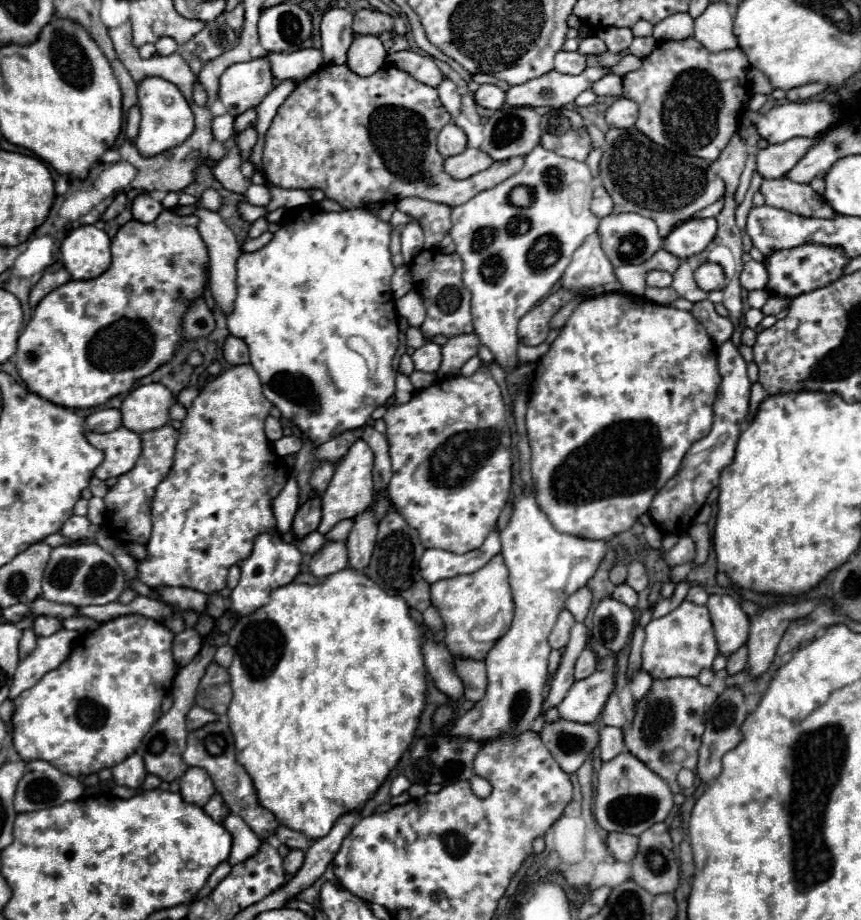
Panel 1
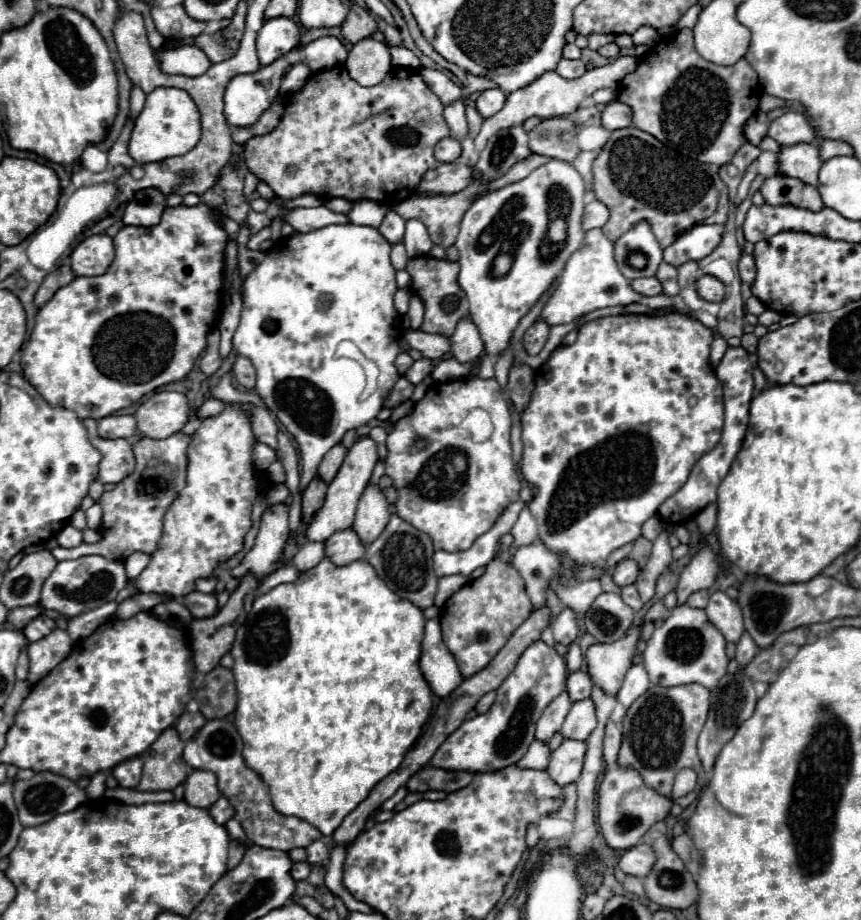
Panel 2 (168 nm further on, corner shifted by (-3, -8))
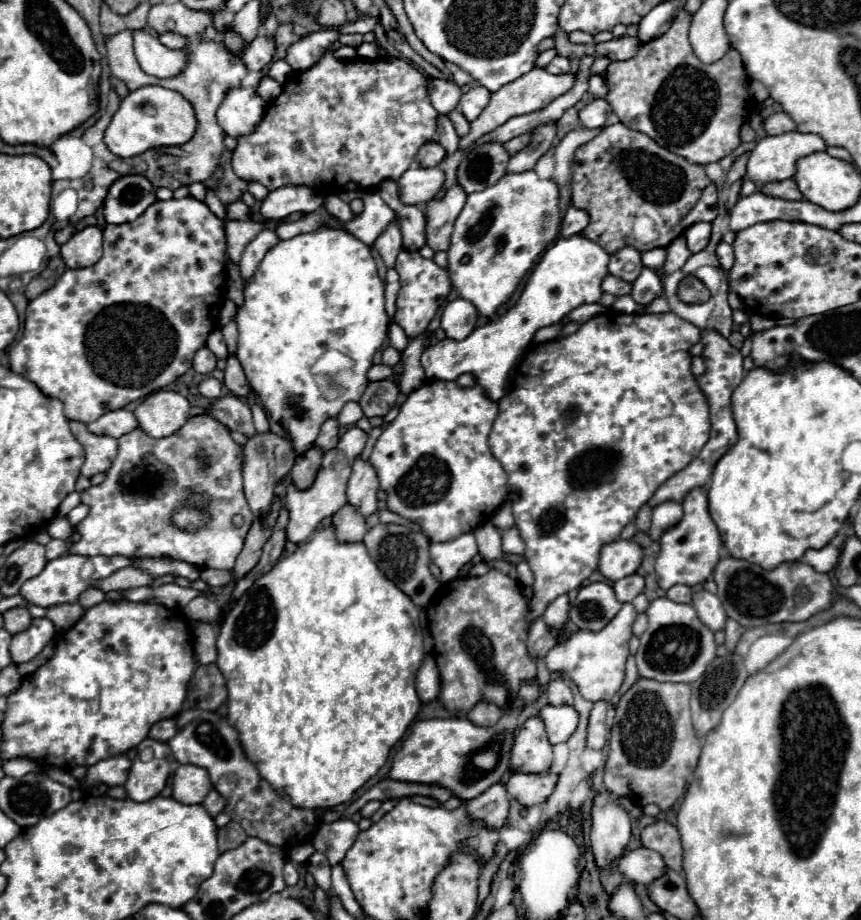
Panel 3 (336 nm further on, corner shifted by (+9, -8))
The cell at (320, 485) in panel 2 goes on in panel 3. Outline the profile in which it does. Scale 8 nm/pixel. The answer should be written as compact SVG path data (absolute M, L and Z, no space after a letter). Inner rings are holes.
M312 447L310 451L298 455L296 463L294 463L292 471L290 471L292 485L296 489L300 489L300 491L310 489L310 485L316 479L316 473L320 469L320 463L322 463L322 451L318 447Z

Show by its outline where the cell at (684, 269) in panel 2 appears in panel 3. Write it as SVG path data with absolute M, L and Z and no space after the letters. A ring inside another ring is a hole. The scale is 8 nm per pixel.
M682 235L676 237L676 239L666 247L666 251L668 251L668 259L666 259L664 267L660 269L664 275L670 275L670 273L674 273L674 271L680 271L680 269L684 267L684 263L688 261L688 257L692 255L692 253L688 251L686 241L684 241Z

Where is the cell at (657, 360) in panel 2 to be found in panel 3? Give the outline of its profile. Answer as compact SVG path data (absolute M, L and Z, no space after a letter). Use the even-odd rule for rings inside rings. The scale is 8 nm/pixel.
M600 313L576 333L526 351L512 391L498 403L500 415L490 433L490 449L508 473L510 491L518 491L512 513L534 573L534 595L526 613L530 625L556 597L578 589L594 573L600 549L616 541L654 491L706 445L710 409L690 369L690 347L700 339L702 329L674 313Z

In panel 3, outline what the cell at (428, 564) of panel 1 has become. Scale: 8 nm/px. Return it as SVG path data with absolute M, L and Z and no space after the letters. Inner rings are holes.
M464 533L448 543L432 543L430 559L442 571L442 583L450 583L456 579L458 571L478 555L478 545L472 533Z

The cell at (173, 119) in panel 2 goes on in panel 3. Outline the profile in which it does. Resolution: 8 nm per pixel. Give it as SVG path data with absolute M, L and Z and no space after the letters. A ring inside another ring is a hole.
M148 85L140 87L138 91L132 91L126 99L122 99L120 109L116 111L106 129L104 141L114 155L128 159L156 147L184 145L186 141L192 139L194 131L196 131L194 109L180 93L158 85Z

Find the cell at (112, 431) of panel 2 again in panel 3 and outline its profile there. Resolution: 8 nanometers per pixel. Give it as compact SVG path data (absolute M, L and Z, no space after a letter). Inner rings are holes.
M118 409L118 411L110 411L106 415L102 415L100 419L88 423L88 429L94 435L108 435L108 437L122 437L124 433L130 433L132 429L136 429L136 417L132 411L128 409Z

